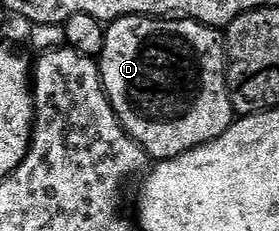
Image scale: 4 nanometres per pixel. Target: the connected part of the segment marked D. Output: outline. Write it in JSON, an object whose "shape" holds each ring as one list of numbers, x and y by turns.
{"shape":[[164,16,119,18,105,29,105,48,99,53,99,75,103,90,128,136,146,152,148,159,176,158,206,142,212,142,231,127,236,117,227,91,225,42,213,26,202,26,191,18]]}

